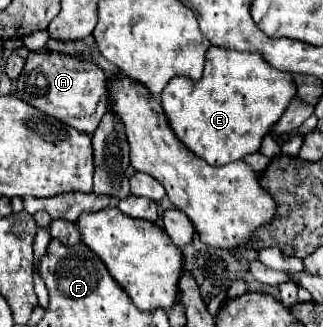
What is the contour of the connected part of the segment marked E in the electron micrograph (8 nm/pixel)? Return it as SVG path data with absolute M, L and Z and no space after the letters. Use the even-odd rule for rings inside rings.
M210 47L200 81L170 79L160 93L160 103L172 131L194 155L210 165L226 165L260 149L262 137L282 117L294 95L296 87L290 75L276 71L258 53Z

